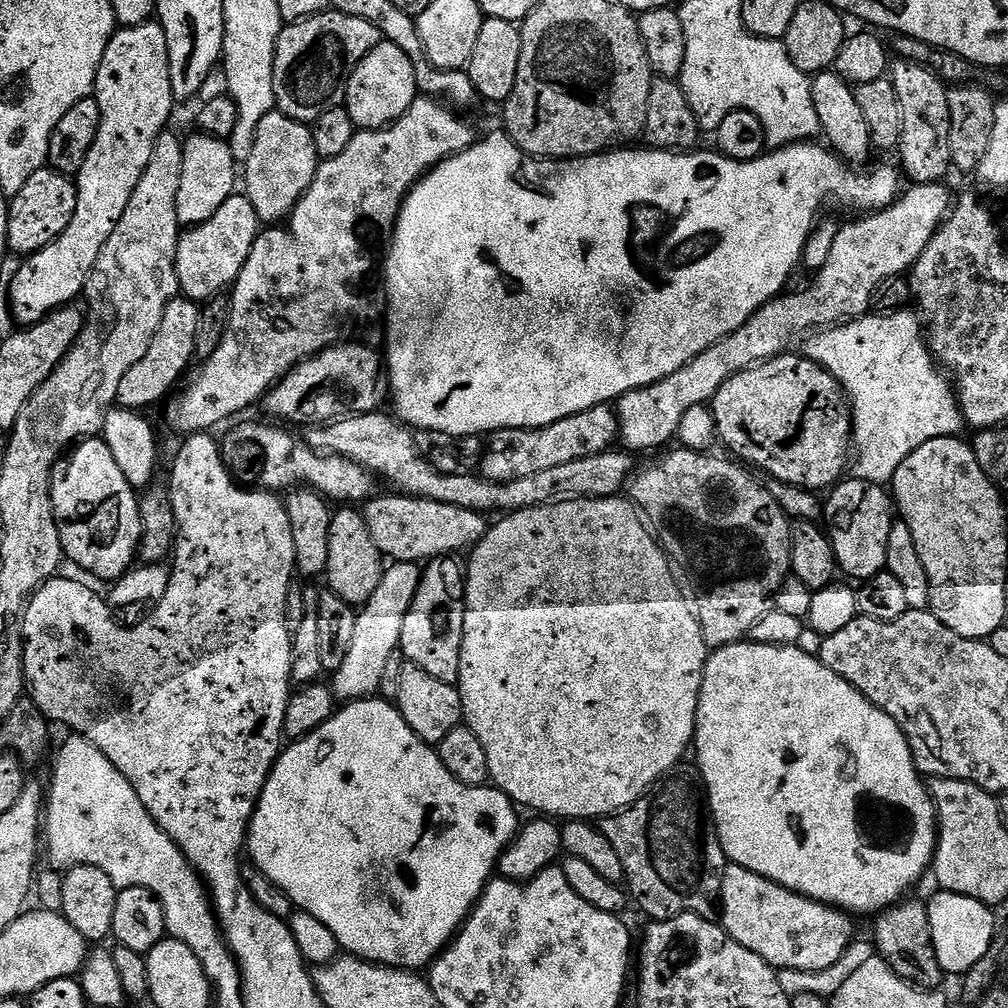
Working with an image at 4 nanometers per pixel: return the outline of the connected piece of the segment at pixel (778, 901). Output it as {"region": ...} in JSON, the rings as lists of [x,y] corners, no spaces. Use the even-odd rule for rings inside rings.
{"region":[[[734,863],[724,871],[718,912],[724,915],[722,927],[734,942],[777,970],[824,972],[834,967],[852,944],[853,917],[849,913],[800,896]]]}

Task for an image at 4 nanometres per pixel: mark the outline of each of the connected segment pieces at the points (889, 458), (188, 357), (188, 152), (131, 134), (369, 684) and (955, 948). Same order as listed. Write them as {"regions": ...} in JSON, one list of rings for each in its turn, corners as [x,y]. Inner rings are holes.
{"regions":[[[[895,310],[887,314],[865,314],[856,317],[854,320],[831,325],[807,337],[807,340],[809,339],[808,349],[806,349],[808,359],[813,360],[815,364],[821,364],[822,367],[840,383],[840,387],[844,390],[844,395],[847,396],[850,401],[854,460],[856,456],[856,465],[853,466],[851,475],[857,480],[865,480],[871,484],[878,484],[881,486],[891,485],[894,474],[898,470],[898,466],[902,466],[902,462],[906,462],[906,458],[910,458],[910,454],[914,454],[914,450],[918,450],[918,446],[922,446],[934,438],[955,436],[961,431],[959,428],[963,429],[965,427],[964,415],[960,413],[960,406],[953,385],[950,383],[949,377],[938,367],[933,357],[932,349],[929,348],[926,339],[926,329],[919,315],[917,315],[915,311],[904,311],[905,310]]],[[[187,298],[171,300],[162,314],[160,329],[154,334],[150,350],[146,350],[146,358],[138,362],[130,370],[126,370],[126,378],[118,386],[116,404],[122,408],[133,410],[148,410],[151,404],[156,404],[176,383],[180,375],[188,368],[188,363],[196,356],[194,334],[198,330],[200,308]]],[[[195,134],[183,141],[182,182],[178,182],[178,218],[181,225],[195,226],[214,218],[214,212],[226,198],[230,198],[238,188],[238,161],[232,156],[231,147],[213,136]]],[[[158,22],[120,28],[117,31],[106,46],[106,54],[102,54],[102,62],[96,75],[94,98],[100,107],[100,125],[90,146],[90,154],[86,154],[82,170],[74,177],[78,190],[78,206],[74,210],[74,218],[70,218],[70,226],[66,226],[66,230],[57,240],[50,242],[50,246],[46,246],[41,252],[27,257],[17,267],[13,284],[6,293],[6,299],[12,303],[12,316],[20,326],[37,324],[56,309],[71,305],[75,301],[72,299],[75,296],[77,299],[83,293],[94,262],[98,262],[98,254],[102,254],[102,246],[106,246],[110,234],[114,234],[114,226],[118,226],[126,205],[130,203],[130,194],[134,194],[134,186],[138,186],[150,162],[150,154],[154,154],[154,142],[169,127],[168,119],[172,116],[174,97],[170,86],[166,34]]],[[[392,562],[385,567],[382,582],[378,582],[378,590],[374,590],[370,602],[363,604],[356,613],[354,639],[350,642],[350,651],[342,661],[342,666],[338,666],[338,670],[331,673],[330,687],[336,695],[337,701],[367,700],[379,693],[382,686],[382,673],[386,671],[386,665],[390,663],[390,654],[394,654],[399,649],[402,638],[402,622],[406,622],[406,614],[414,602],[414,594],[418,594],[421,575],[421,565],[416,562]]],[[[943,890],[937,891],[933,900],[927,901],[930,914],[930,934],[934,942],[934,950],[938,954],[938,966],[949,977],[963,977],[982,958],[986,958],[993,951],[992,943],[996,940],[996,916],[991,907],[978,902],[969,896],[954,894]]]]}

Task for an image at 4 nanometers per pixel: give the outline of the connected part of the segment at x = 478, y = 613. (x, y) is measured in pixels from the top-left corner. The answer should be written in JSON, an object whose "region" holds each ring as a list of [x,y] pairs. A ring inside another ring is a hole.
{"region":[[[619,495],[594,496],[590,500],[567,500],[561,504],[543,504],[509,512],[489,527],[488,533],[471,549],[469,556],[472,557],[468,564],[466,560],[464,637],[460,647],[462,666],[458,687],[464,707],[464,724],[478,734],[478,742],[482,742],[486,750],[491,783],[521,809],[533,808],[536,811],[533,813],[548,818],[564,816],[565,821],[592,822],[597,818],[615,816],[635,804],[660,777],[683,761],[680,759],[687,748],[689,751],[693,747],[704,667],[710,655],[710,649],[702,638],[702,626],[689,597],[685,593],[683,596],[676,585],[677,573],[665,556],[660,541],[650,531],[631,499]]]}

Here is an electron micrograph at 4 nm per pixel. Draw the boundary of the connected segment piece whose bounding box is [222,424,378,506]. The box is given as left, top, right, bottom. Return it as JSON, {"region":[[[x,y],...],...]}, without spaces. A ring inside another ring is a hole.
{"region":[[[240,424],[237,428],[232,428],[228,432],[228,437],[222,440],[222,451],[224,463],[228,466],[228,471],[232,473],[237,481],[244,482],[244,479],[253,480],[253,485],[267,490],[273,494],[284,494],[294,488],[307,486],[313,492],[319,492],[325,500],[335,502],[340,506],[356,506],[361,502],[373,499],[377,491],[377,477],[368,472],[358,462],[350,458],[341,456],[329,456],[323,452],[315,452],[309,446],[307,439],[291,436],[288,432],[283,432],[280,428],[271,428],[268,424]]]}

